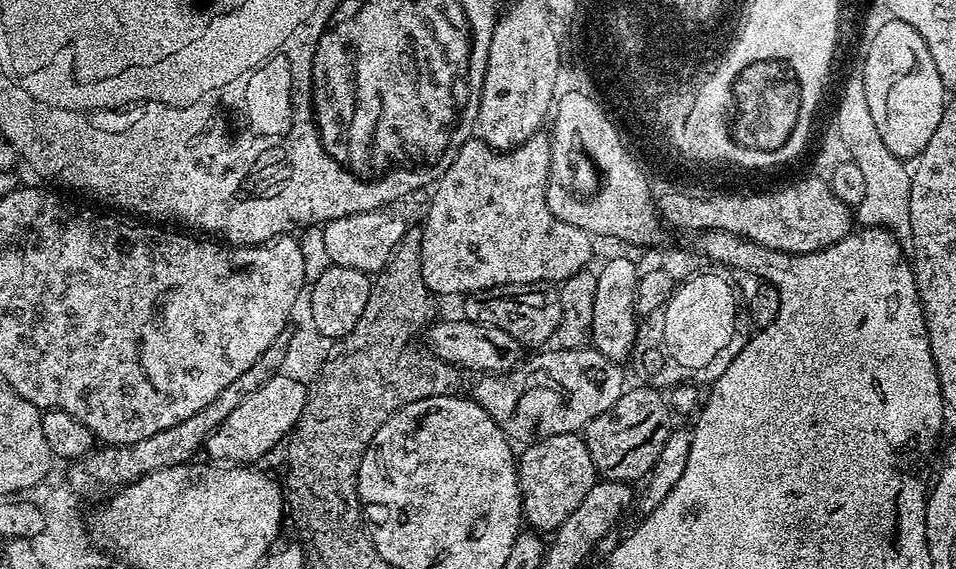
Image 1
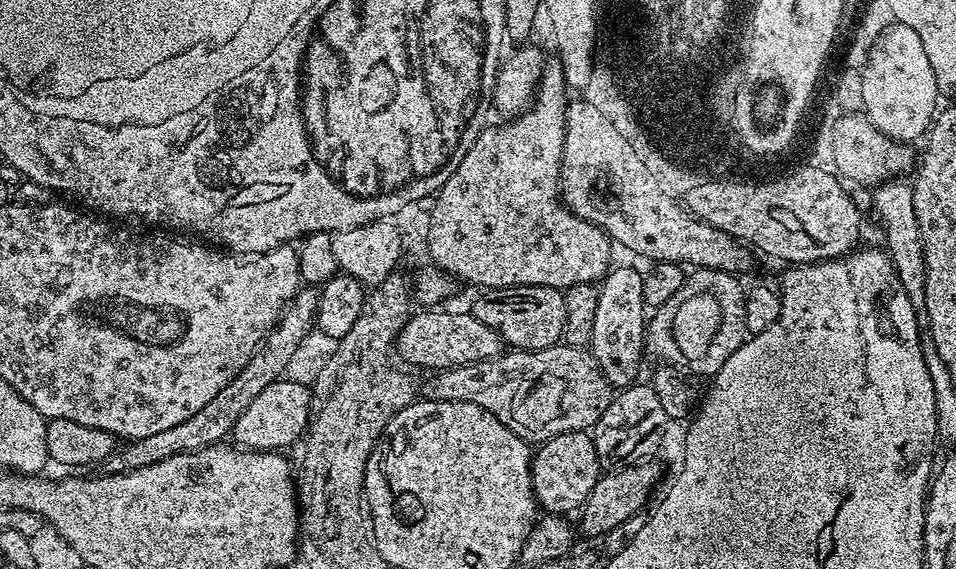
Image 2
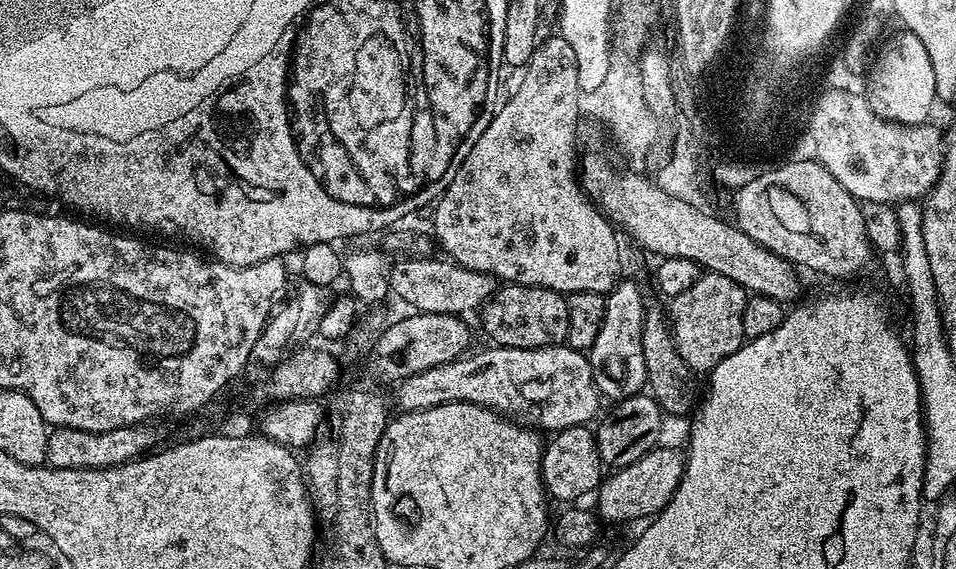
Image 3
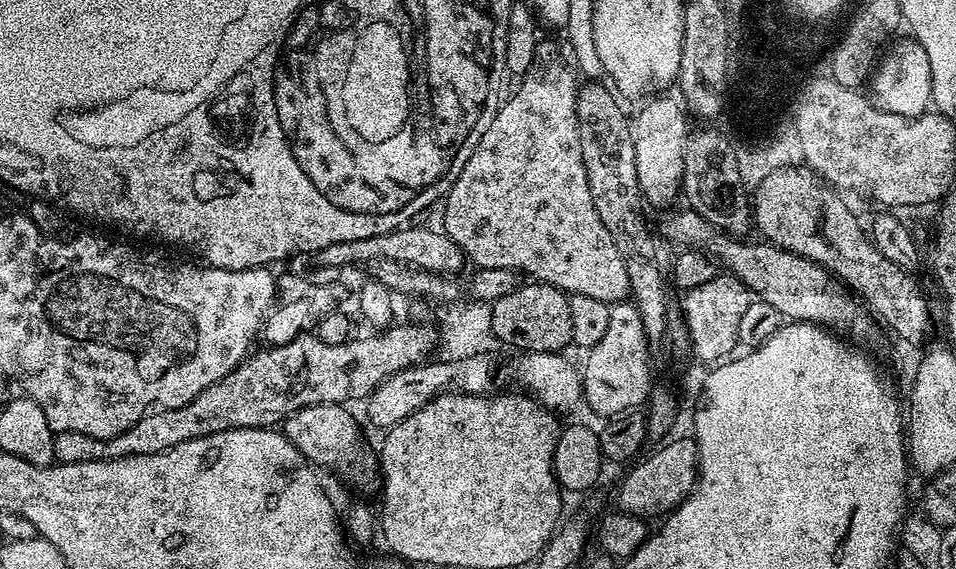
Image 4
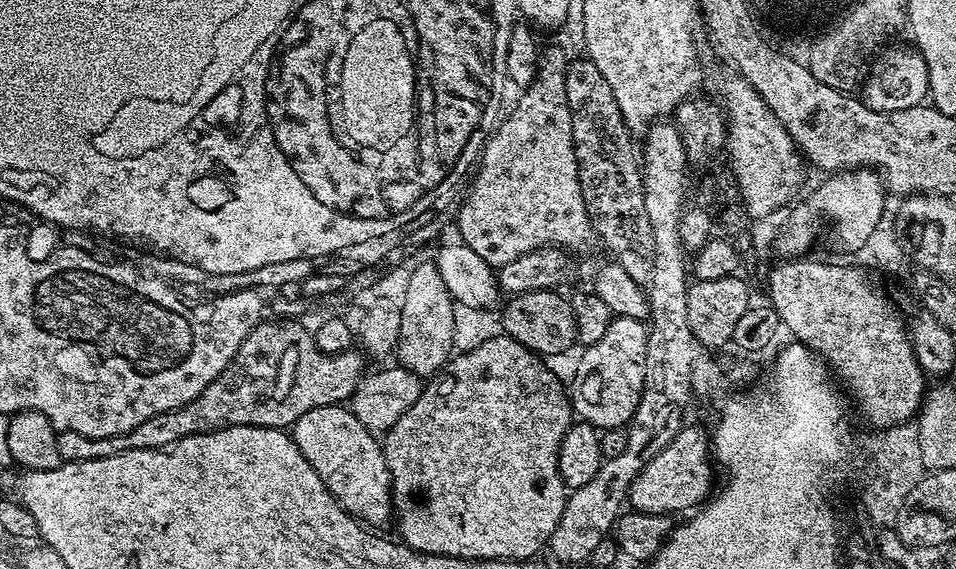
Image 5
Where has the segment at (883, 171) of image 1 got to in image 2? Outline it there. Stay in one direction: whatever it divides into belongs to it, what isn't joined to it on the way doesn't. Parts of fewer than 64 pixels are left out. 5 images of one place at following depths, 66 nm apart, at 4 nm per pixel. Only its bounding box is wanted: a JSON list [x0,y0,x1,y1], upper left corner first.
[874,182,926,313]

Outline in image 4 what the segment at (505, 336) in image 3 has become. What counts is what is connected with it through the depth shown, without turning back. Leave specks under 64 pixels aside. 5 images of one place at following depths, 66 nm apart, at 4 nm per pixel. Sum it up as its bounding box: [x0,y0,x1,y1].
[491,282,572,352]

